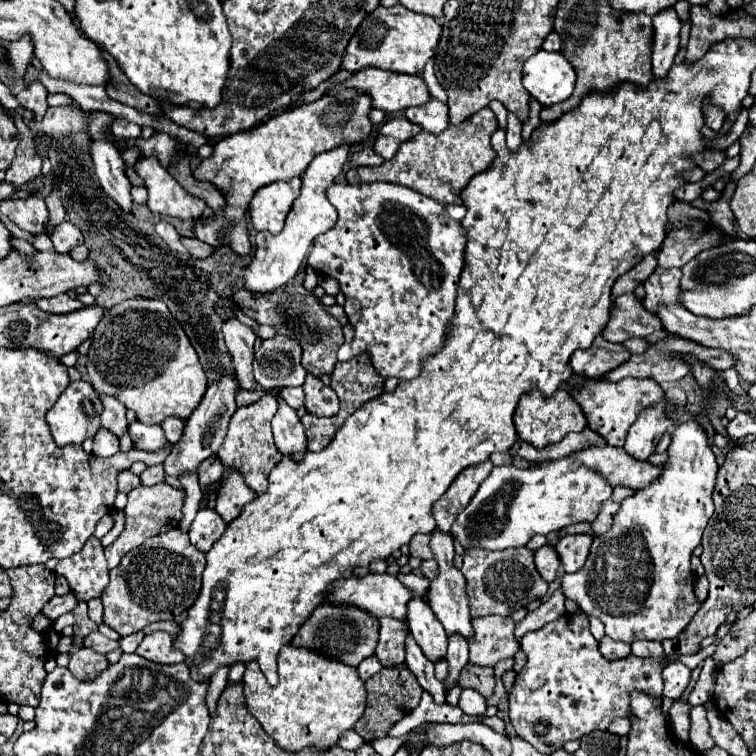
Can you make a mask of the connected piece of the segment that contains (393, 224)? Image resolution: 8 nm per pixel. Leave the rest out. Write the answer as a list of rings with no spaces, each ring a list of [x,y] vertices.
[[[333,182],[329,188],[327,188],[327,198],[329,202],[337,208],[339,212],[339,218],[337,218],[337,224],[325,232],[323,236],[317,236],[315,242],[313,242],[313,248],[307,256],[307,264],[319,272],[319,274],[325,274],[325,276],[333,276],[339,286],[341,286],[341,292],[345,294],[345,314],[349,318],[349,322],[353,324],[355,328],[355,338],[351,344],[343,344],[337,352],[337,358],[341,362],[347,362],[347,360],[353,360],[355,356],[361,356],[361,354],[369,354],[369,360],[375,368],[375,372],[383,378],[399,378],[399,380],[413,380],[415,376],[421,374],[421,362],[427,360],[429,356],[433,356],[435,352],[439,352],[445,344],[445,338],[447,338],[447,332],[449,332],[449,324],[453,320],[453,314],[455,314],[455,300],[457,300],[457,282],[459,282],[459,274],[463,270],[463,248],[465,248],[465,232],[461,228],[459,222],[451,220],[445,212],[445,206],[437,204],[435,200],[411,190],[411,188],[403,188],[401,184],[387,184],[387,182],[371,182],[371,184],[349,184],[349,182]]]

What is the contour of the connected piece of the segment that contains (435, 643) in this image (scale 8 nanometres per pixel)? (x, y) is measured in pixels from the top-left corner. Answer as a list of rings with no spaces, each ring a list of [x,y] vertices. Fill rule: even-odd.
[[[415,596],[411,598],[411,604],[407,604],[407,624],[415,642],[431,662],[437,662],[445,656],[447,634],[423,598]]]

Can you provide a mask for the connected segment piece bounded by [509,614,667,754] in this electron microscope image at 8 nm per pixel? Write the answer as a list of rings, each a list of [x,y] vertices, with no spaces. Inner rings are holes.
[[[565,614],[535,632],[527,632],[521,638],[521,650],[527,654],[527,664],[509,692],[509,718],[515,732],[543,754],[551,754],[565,742],[597,728],[607,730],[615,718],[629,718],[633,690],[663,698],[661,672],[667,656],[643,660],[629,654],[621,660],[607,660],[589,632],[585,614]]]

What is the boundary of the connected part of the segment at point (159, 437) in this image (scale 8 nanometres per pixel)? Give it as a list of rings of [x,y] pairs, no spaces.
[[[139,420],[129,424],[129,436],[135,444],[135,448],[139,450],[147,450],[147,452],[157,452],[159,448],[165,448],[169,442],[163,436],[163,428],[161,424],[139,424]]]

